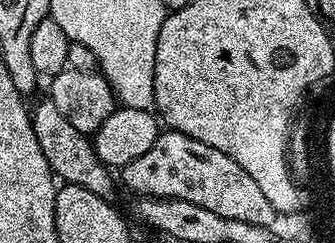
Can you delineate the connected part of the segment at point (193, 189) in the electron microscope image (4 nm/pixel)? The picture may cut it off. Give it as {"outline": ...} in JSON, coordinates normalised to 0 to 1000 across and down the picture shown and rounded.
{"outline":[[[484,543],[439,638],[415,638],[403,671],[379,671],[358,712],[376,770],[427,811],[531,811],[558,835],[618,852],[618,868],[642,868],[642,885],[725,901],[725,918],[812,930],[815,905],[833,893],[785,786],[773,786],[773,753],[761,753],[701,654],[543,547]]]}

